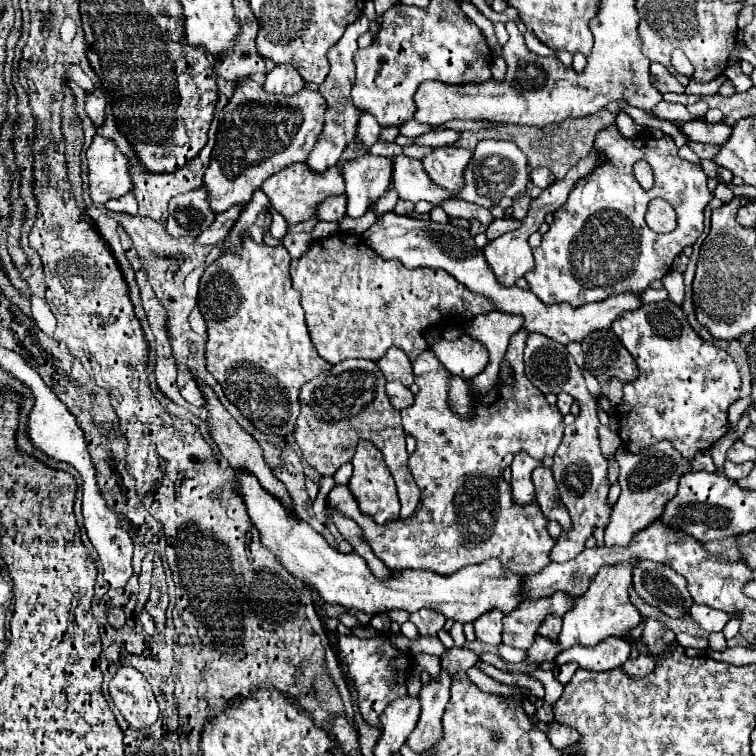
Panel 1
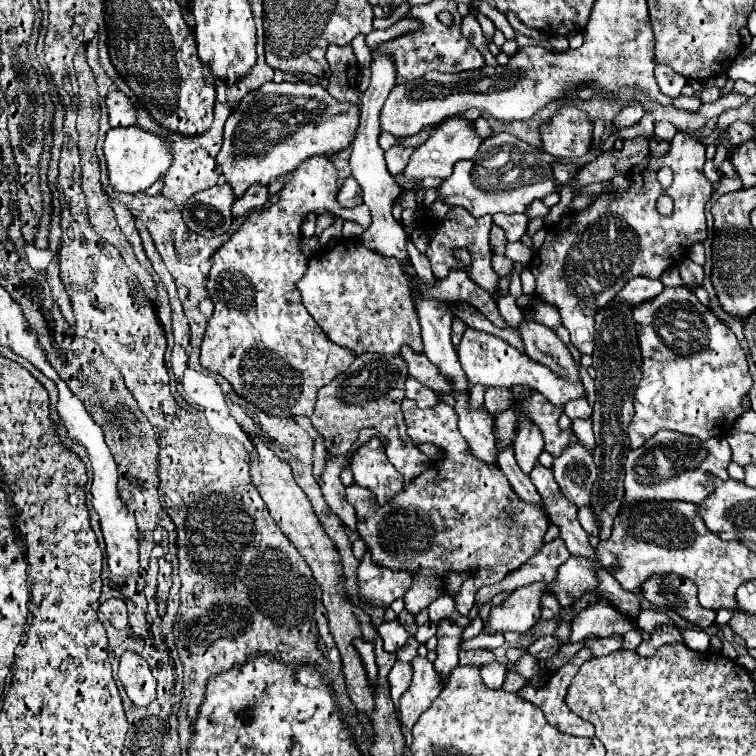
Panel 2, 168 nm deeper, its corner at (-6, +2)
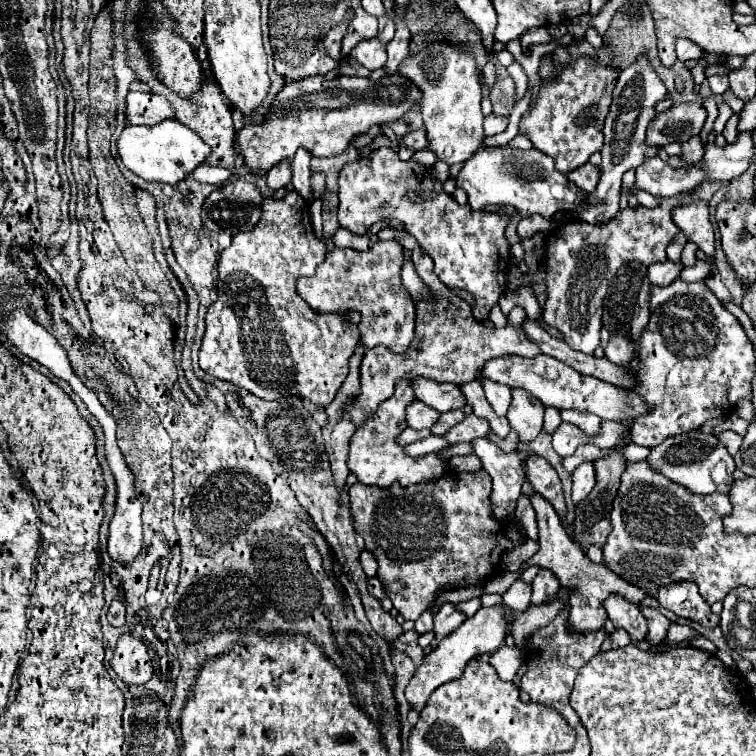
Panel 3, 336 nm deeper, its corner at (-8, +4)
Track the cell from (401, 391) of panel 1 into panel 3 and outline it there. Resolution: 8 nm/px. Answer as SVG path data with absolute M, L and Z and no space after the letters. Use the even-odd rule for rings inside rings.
M416 377L412 381L412 389L418 401L442 413L464 407L464 395L460 395L460 389L456 383L434 383L432 379Z

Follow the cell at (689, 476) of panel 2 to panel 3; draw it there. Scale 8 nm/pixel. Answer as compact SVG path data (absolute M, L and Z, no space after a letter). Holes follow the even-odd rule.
M702 431L682 433L664 439L660 445L650 449L650 455L646 463L656 471L662 473L666 479L672 479L674 483L686 487L692 493L698 495L710 495L710 493L728 493L734 483L734 461L728 449L718 441L716 435L706 435Z

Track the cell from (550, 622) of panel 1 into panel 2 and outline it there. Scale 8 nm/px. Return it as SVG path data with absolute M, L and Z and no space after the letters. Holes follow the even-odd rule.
M544 593L540 599L540 615L544 621L552 619L552 617L560 617L562 613L562 605L558 603L558 599L552 593Z

